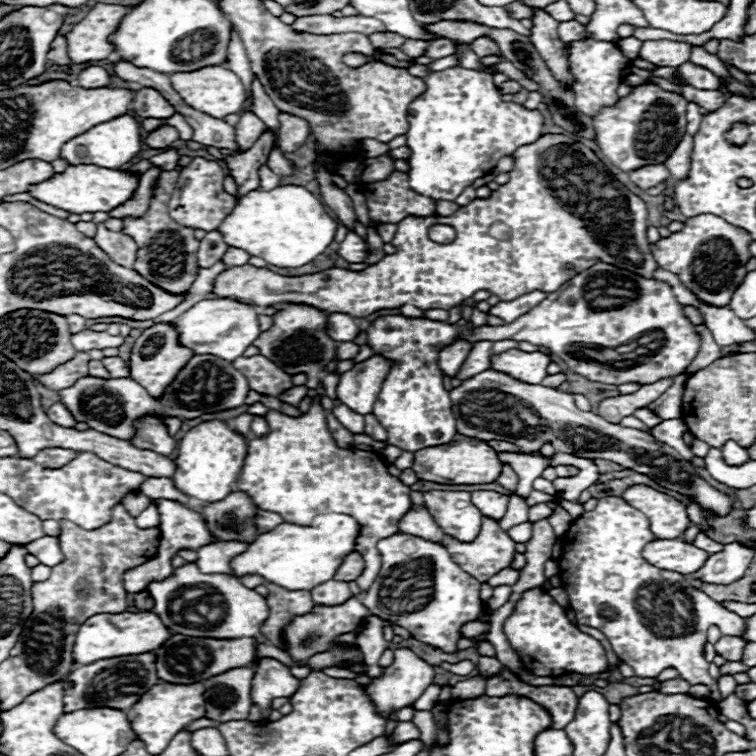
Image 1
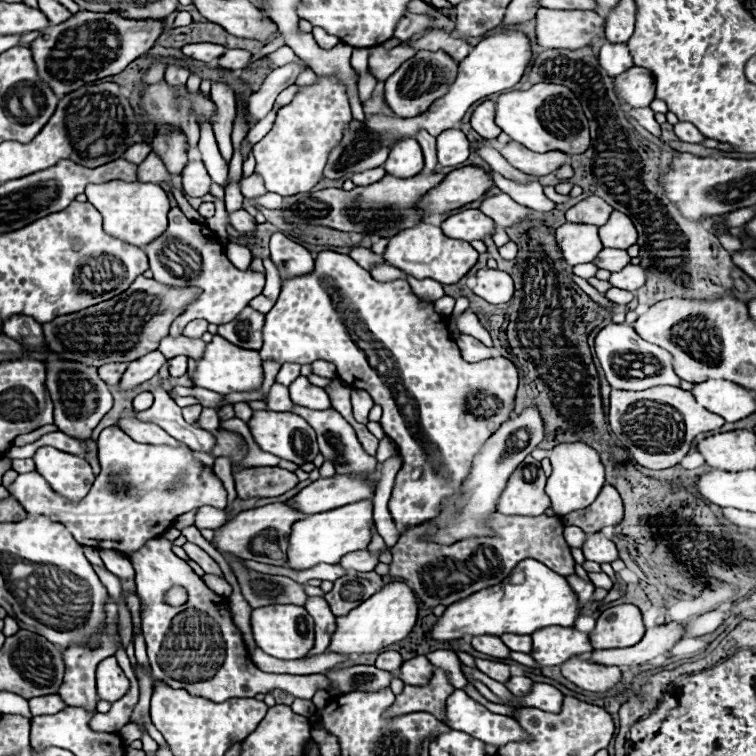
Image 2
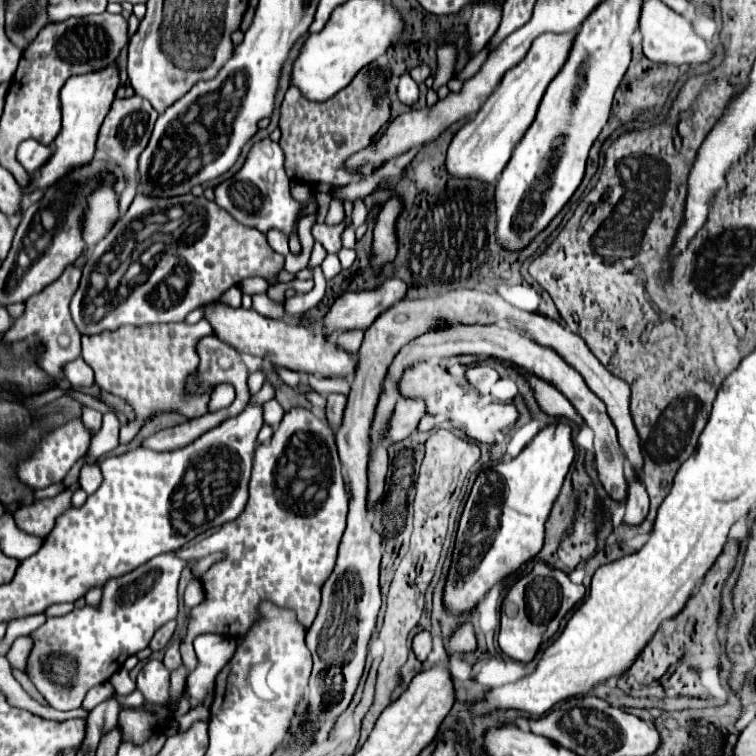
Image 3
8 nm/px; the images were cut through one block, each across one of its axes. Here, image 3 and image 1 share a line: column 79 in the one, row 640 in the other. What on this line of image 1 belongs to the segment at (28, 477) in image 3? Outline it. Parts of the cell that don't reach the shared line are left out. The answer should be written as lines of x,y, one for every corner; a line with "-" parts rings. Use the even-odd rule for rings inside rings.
398,532
382,538
376,548
380,550
382,566
376,582
366,594
362,594
364,606
370,614
406,628
416,640
436,646
442,652
458,652
458,640
462,638
460,628
478,620
478,616
486,610
486,604
480,600
480,582
464,572
442,544
420,536

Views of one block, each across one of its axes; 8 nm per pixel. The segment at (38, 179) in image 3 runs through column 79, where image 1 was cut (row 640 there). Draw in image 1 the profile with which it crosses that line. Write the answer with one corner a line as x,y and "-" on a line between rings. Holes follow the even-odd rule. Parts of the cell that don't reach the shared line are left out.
152,610
144,612
122,612
122,614
96,614
88,618
74,642
74,660
76,664
90,664
104,658
116,658
116,656
128,656
128,654
140,654
140,652
152,652
164,644
172,632
162,624
158,614

